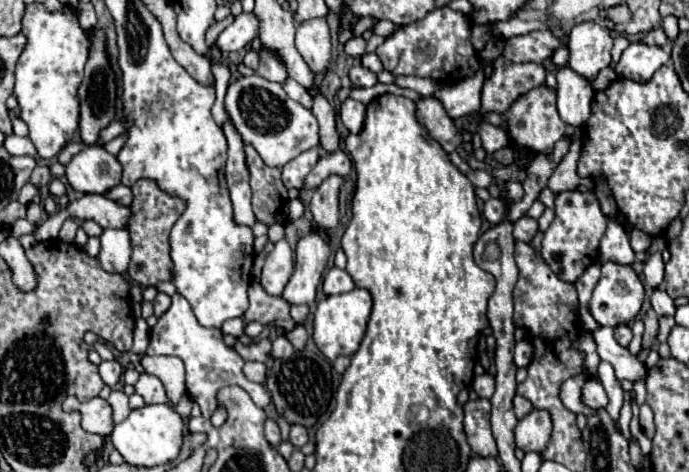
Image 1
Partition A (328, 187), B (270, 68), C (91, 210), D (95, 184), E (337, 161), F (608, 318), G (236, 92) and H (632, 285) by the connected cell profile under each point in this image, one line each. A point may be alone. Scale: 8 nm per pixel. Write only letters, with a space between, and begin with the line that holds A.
A
B
C
D
E
F H
G

